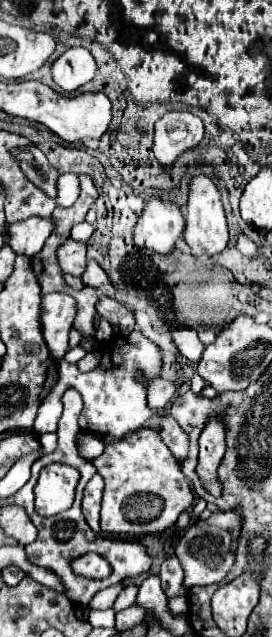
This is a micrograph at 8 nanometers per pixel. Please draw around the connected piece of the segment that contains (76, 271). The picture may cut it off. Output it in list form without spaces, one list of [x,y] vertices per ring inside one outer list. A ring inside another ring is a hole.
[[[67,239],[59,251],[57,251],[57,259],[59,259],[59,267],[63,273],[69,275],[81,275],[85,271],[87,259],[85,259],[85,243],[75,241],[75,239]]]

